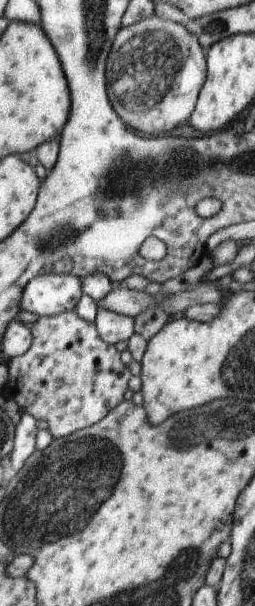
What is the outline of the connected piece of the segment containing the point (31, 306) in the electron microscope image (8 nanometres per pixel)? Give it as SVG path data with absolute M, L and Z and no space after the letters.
M47 274L34 277L26 284L22 293L21 308L38 317L53 317L74 311L83 282L75 274Z

